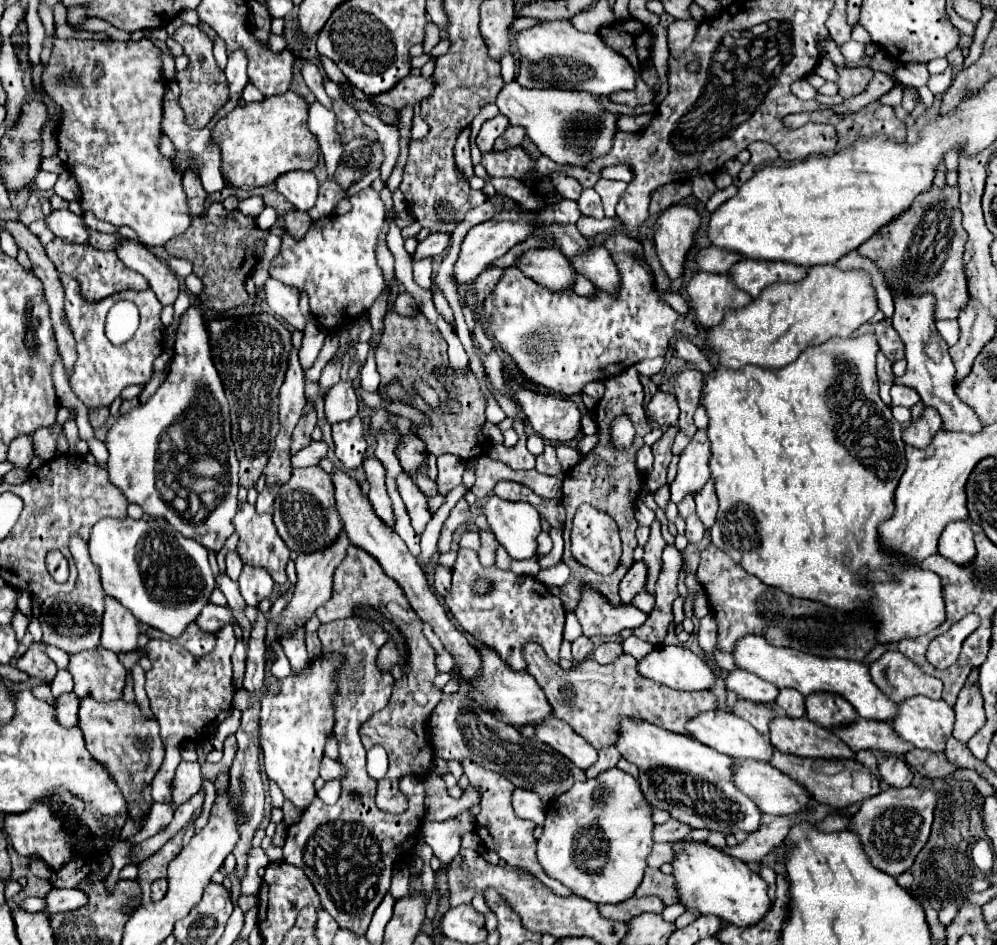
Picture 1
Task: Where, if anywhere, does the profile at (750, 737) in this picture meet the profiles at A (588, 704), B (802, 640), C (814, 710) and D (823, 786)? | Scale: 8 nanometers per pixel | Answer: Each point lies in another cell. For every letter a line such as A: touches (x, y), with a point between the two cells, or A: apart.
A: touches (696, 715)
B: apart
C: apart
D: touches (771, 753)

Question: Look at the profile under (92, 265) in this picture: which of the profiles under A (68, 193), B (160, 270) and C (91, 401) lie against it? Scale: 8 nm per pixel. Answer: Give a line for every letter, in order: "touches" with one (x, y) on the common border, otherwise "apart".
A: apart
B: touches (132, 269)
C: touches (100, 299)

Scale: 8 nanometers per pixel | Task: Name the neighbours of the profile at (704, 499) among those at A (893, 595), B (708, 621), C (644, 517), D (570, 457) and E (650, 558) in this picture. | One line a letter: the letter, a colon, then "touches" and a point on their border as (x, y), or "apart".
A: touches (717, 501)
B: apart
C: apart
D: apart
E: apart

